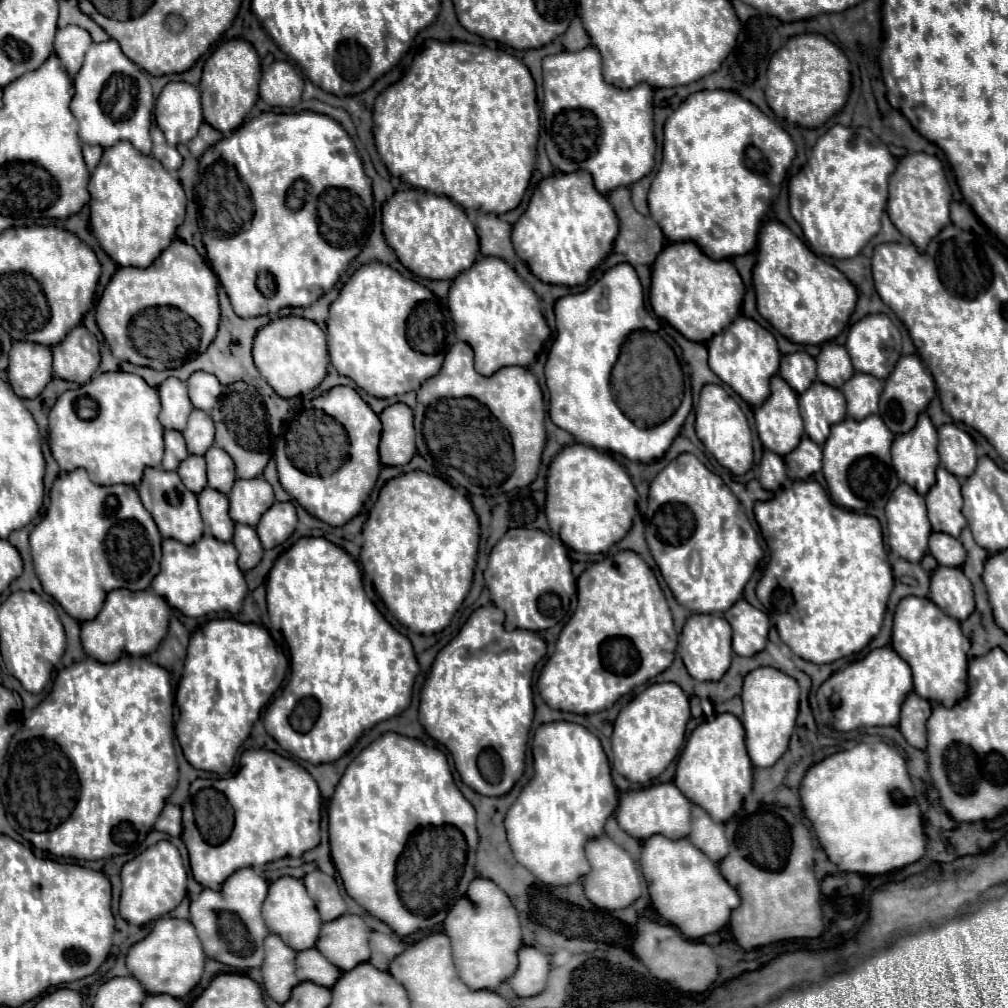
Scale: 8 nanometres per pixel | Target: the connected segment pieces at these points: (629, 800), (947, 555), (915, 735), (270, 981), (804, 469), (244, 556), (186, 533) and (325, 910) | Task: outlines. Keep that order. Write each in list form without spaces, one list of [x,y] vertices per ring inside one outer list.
[[[659,783],[639,791],[629,791],[621,795],[617,807],[619,827],[635,839],[649,839],[651,835],[665,835],[669,839],[683,839],[689,835],[689,815],[691,801],[675,787],[675,783]]]
[[[933,533],[929,537],[929,551],[937,563],[945,567],[963,567],[967,559],[967,551],[961,541],[945,533]]]
[[[911,693],[909,699],[905,699],[901,707],[901,721],[899,721],[899,731],[907,739],[909,745],[917,749],[927,747],[927,731],[925,723],[931,715],[931,703],[927,699],[921,699],[917,693]]]
[[[271,933],[265,939],[265,963],[261,965],[261,973],[267,995],[277,1003],[285,1003],[297,985],[295,957],[297,953],[285,945],[279,935]]]
[[[807,435],[801,439],[799,447],[785,455],[785,463],[787,463],[787,475],[793,481],[801,481],[801,479],[809,479],[813,473],[817,473],[821,469],[821,447],[817,443],[813,443]]]
[[[241,523],[235,525],[233,545],[239,551],[239,567],[241,567],[241,571],[253,569],[263,557],[263,547],[261,547],[261,541],[257,539],[257,531],[253,527],[245,527]]]
[[[145,469],[141,487],[139,487],[139,497],[145,505],[145,509],[153,515],[159,533],[167,539],[177,539],[185,545],[195,543],[203,535],[203,521],[201,513],[197,507],[197,495],[193,495],[179,479],[175,471],[161,471],[161,469]]]
[[[315,869],[303,879],[309,897],[315,901],[317,911],[323,921],[333,921],[347,913],[347,905],[339,893],[339,887],[331,875],[325,875],[323,871]]]

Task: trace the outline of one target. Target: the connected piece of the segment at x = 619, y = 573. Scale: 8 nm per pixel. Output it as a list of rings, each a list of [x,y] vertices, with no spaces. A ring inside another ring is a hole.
[[[621,551],[585,569],[577,579],[577,596],[577,609],[569,623],[563,627],[555,645],[555,653],[545,663],[537,687],[551,709],[589,715],[609,709],[633,687],[643,685],[645,681],[663,673],[673,663],[677,633],[673,627],[669,605],[653,571],[633,551]]]

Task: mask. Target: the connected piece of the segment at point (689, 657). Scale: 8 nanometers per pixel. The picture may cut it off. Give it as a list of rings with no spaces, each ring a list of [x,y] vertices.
[[[695,613],[687,619],[681,635],[679,635],[679,647],[677,653],[681,655],[689,675],[695,681],[719,681],[725,671],[731,665],[731,627],[723,615],[711,613],[711,615],[701,615]]]

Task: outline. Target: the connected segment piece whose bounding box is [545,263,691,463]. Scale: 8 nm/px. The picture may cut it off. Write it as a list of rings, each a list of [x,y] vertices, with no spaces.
[[[619,263],[587,291],[561,297],[555,303],[555,317],[557,339],[545,365],[551,421],[569,431],[577,443],[593,449],[619,453],[637,463],[653,463],[661,459],[679,435],[679,429],[691,411],[689,395],[685,395],[677,415],[673,415],[669,423],[661,423],[661,427],[651,429],[633,427],[633,423],[617,411],[617,403],[613,403],[613,395],[609,395],[609,371],[613,371],[621,343],[625,343],[637,327],[645,327],[645,331],[657,331],[659,327],[645,309],[643,287],[635,269],[629,263]]]

